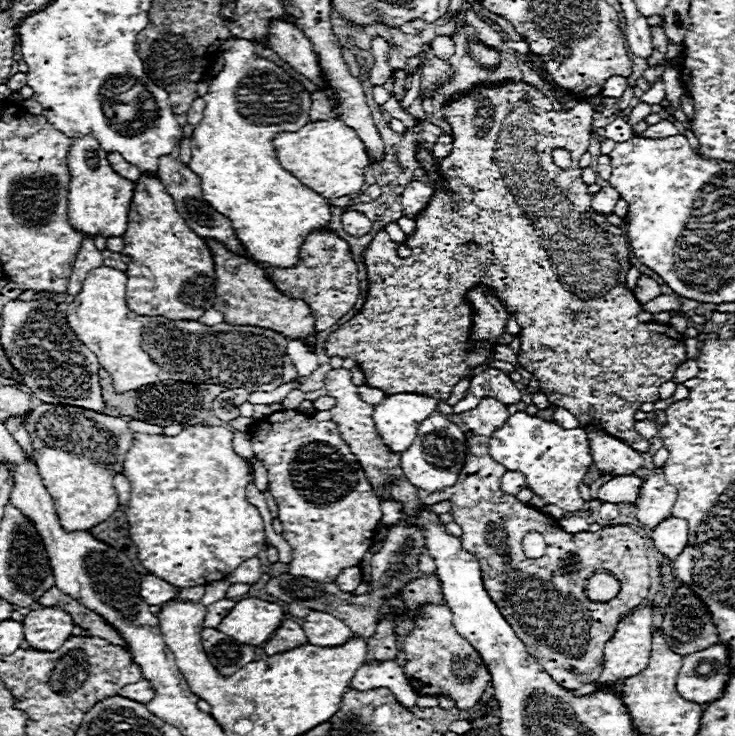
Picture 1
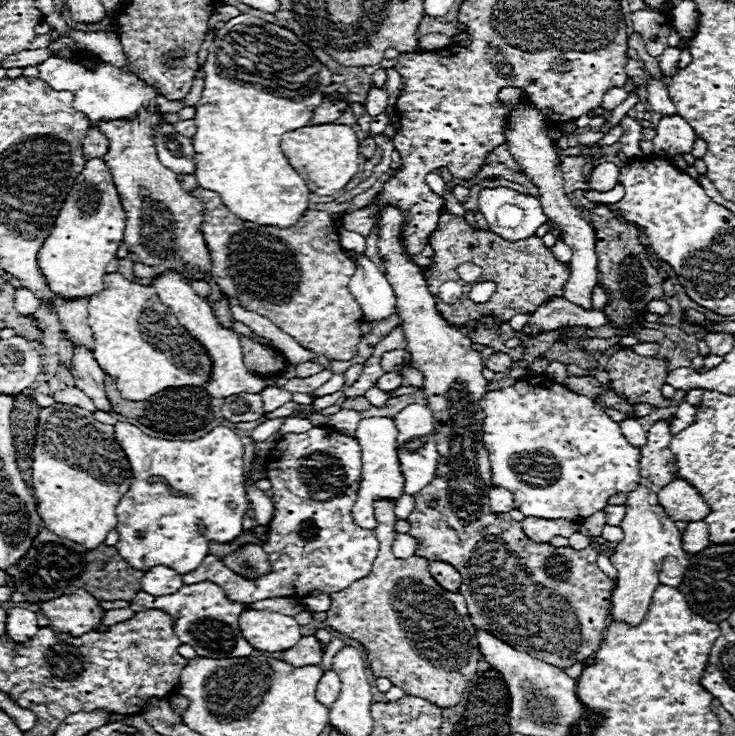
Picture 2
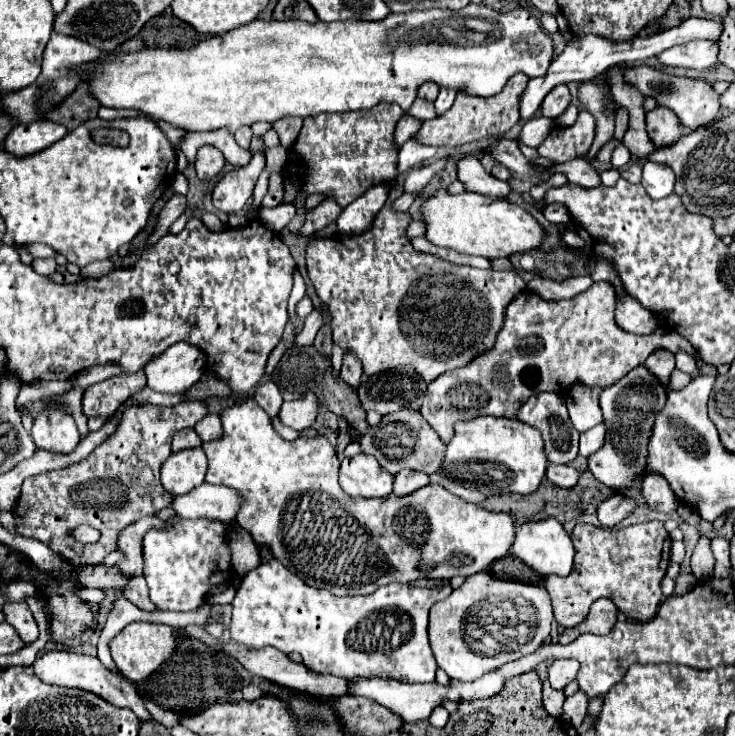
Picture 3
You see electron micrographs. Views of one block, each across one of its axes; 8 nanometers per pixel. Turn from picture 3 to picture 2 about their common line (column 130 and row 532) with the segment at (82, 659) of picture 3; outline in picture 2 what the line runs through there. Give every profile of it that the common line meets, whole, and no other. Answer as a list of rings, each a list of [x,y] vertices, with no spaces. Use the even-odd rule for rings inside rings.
[[[690,522],[688,530],[682,532],[682,548],[696,554],[710,546],[710,528],[706,522]]]

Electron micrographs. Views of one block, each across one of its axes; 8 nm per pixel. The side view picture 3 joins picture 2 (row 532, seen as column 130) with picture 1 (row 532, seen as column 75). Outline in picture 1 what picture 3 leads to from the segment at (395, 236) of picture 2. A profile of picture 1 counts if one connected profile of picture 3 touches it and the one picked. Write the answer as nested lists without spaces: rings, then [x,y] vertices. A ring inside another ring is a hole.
[[[484,398],[474,410],[462,412],[462,414],[450,414],[448,416],[454,424],[460,424],[464,432],[468,432],[468,464],[464,464],[464,472],[460,474],[456,486],[446,488],[438,494],[422,496],[424,504],[436,504],[440,500],[452,500],[450,514],[454,516],[456,524],[462,526],[464,534],[462,544],[472,552],[474,556],[480,556],[480,564],[484,564],[484,584],[488,584],[488,594],[492,600],[496,600],[496,606],[500,612],[504,612],[504,618],[508,624],[512,624],[516,636],[524,642],[530,656],[538,660],[538,664],[556,680],[558,686],[568,690],[578,690],[584,684],[594,682],[602,674],[602,654],[604,644],[612,638],[616,632],[616,624],[630,612],[634,612],[638,606],[644,604],[648,598],[650,588],[650,576],[648,576],[648,558],[646,558],[646,544],[644,538],[630,526],[604,526],[598,532],[578,532],[568,534],[558,526],[558,520],[554,520],[548,514],[542,514],[540,510],[526,506],[518,502],[516,496],[504,494],[500,490],[500,478],[504,472],[508,472],[500,462],[490,458],[488,446],[492,434],[504,426],[508,420],[508,410],[504,404],[492,398]],[[528,532],[540,532],[546,538],[546,554],[542,558],[528,558],[522,552],[522,538]],[[598,572],[608,572],[620,582],[620,594],[608,602],[592,602],[586,596],[586,582],[590,576]]]

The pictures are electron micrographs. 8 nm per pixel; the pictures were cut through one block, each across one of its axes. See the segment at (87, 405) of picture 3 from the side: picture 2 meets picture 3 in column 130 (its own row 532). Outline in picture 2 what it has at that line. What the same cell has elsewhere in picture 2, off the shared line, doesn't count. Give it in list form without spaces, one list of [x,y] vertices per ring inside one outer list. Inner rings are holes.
[[[382,500],[376,502],[376,540],[380,540],[380,552],[374,560],[372,572],[364,576],[364,580],[356,580],[344,592],[334,592],[330,610],[326,612],[326,624],[352,638],[358,640],[366,650],[366,662],[376,678],[388,678],[394,686],[402,688],[410,696],[418,696],[428,700],[438,708],[452,708],[462,700],[466,684],[478,670],[480,648],[476,640],[476,628],[470,622],[466,602],[458,592],[448,592],[442,588],[428,572],[428,560],[420,556],[410,556],[406,560],[396,558],[392,554],[392,542],[396,538],[396,516],[394,502]]]

